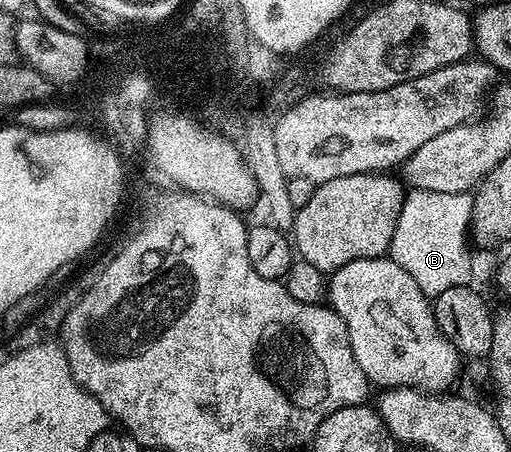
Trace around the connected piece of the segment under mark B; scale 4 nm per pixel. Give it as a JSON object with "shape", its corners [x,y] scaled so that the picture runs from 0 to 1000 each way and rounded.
{"shape":[[[838,420],[795,423],[785,460],[785,478],[777,487],[777,504],[769,513],[761,569],[808,619],[816,619],[816,637],[841,662],[851,662],[863,646],[879,637],[912,633],[922,617],[922,562],[914,555],[918,544],[918,502],[922,498],[922,471],[930,431],[922,425],[840,425]]]}

